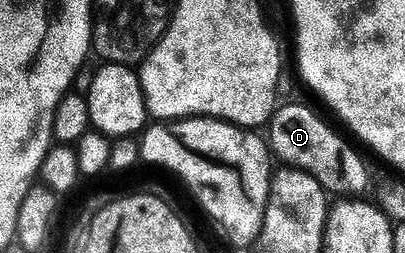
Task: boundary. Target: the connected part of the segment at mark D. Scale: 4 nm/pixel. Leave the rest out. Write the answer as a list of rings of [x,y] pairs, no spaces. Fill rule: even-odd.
[[[287,104],[276,107],[275,115],[269,121],[269,148],[276,157],[283,159],[284,165],[300,168],[305,174],[317,178],[324,192],[335,198],[359,198],[363,191],[371,184],[371,172],[367,169],[365,161],[359,157],[359,152],[351,144],[346,144],[313,109],[307,104]]]

